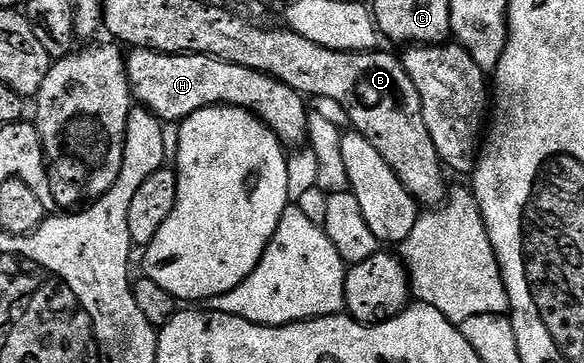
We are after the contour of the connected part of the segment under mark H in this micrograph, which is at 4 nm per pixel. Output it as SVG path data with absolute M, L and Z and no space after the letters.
M135 49L130 54L126 56L127 80L131 86L134 102L138 106L152 111L164 124L178 125L193 113L206 107L220 105L240 107L253 112L283 142L284 148L295 149L308 142L308 100L304 96L298 95L293 89L289 89L289 85L274 79L272 75L266 75L253 69L245 69L245 65L233 65L229 61L214 59L211 55L162 55L159 51L146 49Z

